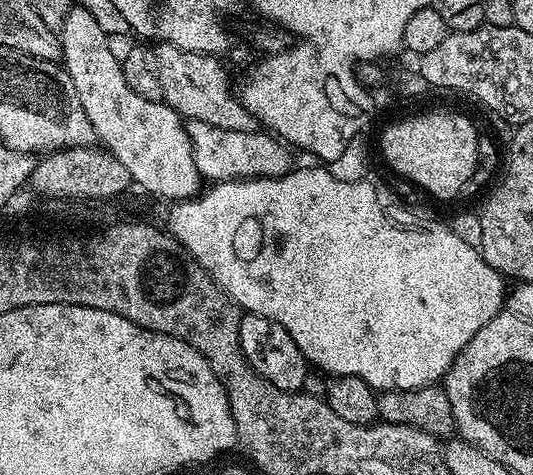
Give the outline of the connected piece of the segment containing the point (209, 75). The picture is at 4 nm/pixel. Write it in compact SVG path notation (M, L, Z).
M158 43L152 51L152 62L162 86L162 98L183 120L205 121L220 129L253 131L256 120L242 104L241 98L230 88L230 79L219 60L212 55L192 53L188 49L176 49L176 45Z

